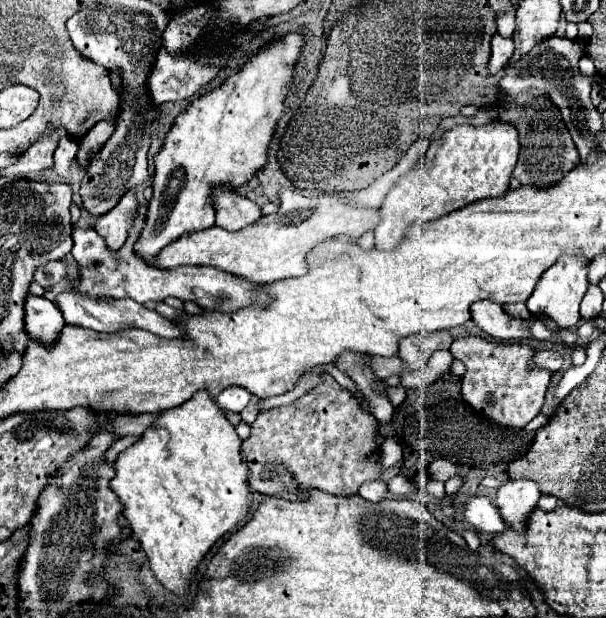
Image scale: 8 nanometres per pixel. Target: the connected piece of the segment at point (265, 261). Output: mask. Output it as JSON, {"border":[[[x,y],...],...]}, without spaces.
{"border":[[[322,194],[316,198],[302,198],[296,204],[296,210],[290,214],[268,214],[236,232],[212,226],[208,230],[184,234],[176,242],[162,248],[162,252],[148,264],[166,270],[178,266],[212,266],[230,272],[232,276],[242,276],[252,284],[268,284],[282,278],[304,276],[306,254],[316,244],[340,234],[358,240],[364,232],[374,230],[378,226],[378,220],[378,210],[352,208],[350,204],[340,202],[332,194]]]}

